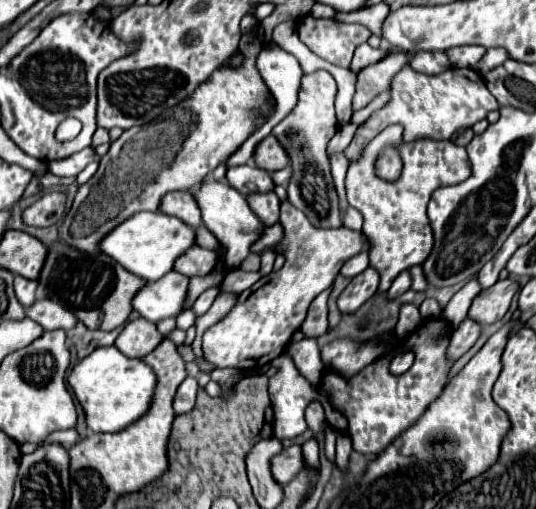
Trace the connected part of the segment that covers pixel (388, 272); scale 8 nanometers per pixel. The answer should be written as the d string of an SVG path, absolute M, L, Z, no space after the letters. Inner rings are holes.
M389 126L385 128L363 152L359 162L351 162L349 170L347 170L347 180L345 180L345 188L347 188L347 200L353 208L357 208L363 214L363 234L367 234L369 242L371 242L371 250L369 250L369 262L371 268L375 268L381 276L381 284L379 290L389 290L391 282L397 278L399 272L403 272L405 268L411 268L415 264L423 264L425 258L429 256L431 248L433 248L433 232L429 226L429 218L427 218L427 202L431 198L431 194L447 184L459 184L463 182L467 176L471 174L471 164L467 158L466 148L457 146L451 140L417 140L417 142L403 142L401 138L401 126ZM393 146L401 160L403 160L403 170L399 174L397 180L389 182L377 176L375 172L375 162L381 154L383 148Z

